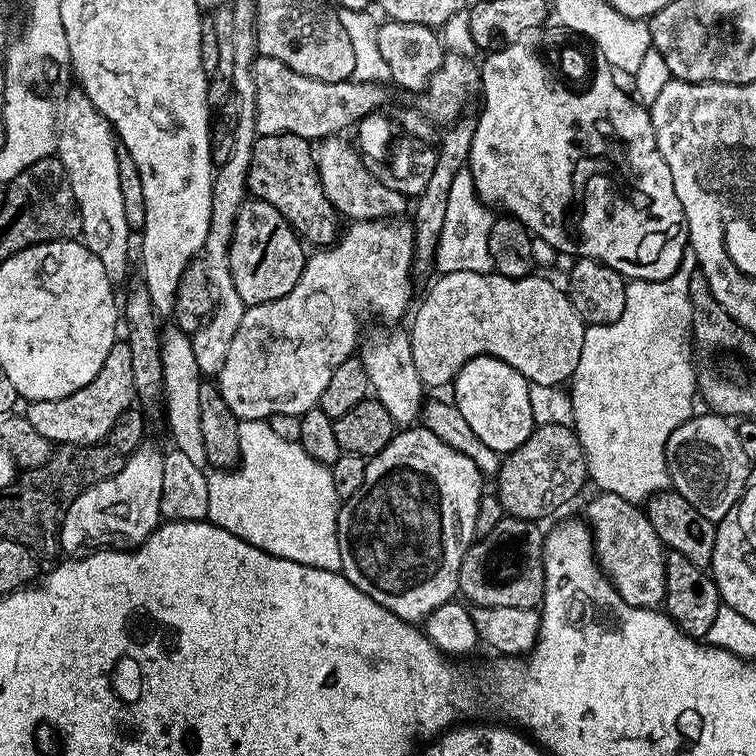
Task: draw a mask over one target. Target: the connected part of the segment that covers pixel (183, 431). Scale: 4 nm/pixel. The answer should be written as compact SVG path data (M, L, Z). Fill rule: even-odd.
M169 327L160 341L160 357L162 358L162 393L163 408L168 418L168 432L172 435L174 448L186 454L196 466L204 469L209 467L206 456L206 442L202 438L202 405L200 401L200 385L202 375L194 358L192 337L179 328Z

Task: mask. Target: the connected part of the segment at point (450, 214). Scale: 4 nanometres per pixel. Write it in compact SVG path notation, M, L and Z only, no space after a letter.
M465 166L454 177L449 191L444 225L436 252L437 271L442 274L492 272L493 259L490 257L489 234L494 220L493 209L486 205L477 194L473 174Z

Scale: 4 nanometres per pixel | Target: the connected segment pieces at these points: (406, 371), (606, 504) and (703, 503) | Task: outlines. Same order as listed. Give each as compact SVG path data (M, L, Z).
M380 326L377 332L372 332L369 336L367 333L363 337L358 359L366 366L371 395L386 408L394 424L412 426L421 419L426 399L426 385L420 380L418 366L414 366L409 333L387 332L387 330L389 330L387 327Z
M600 492L588 504L586 523L592 533L592 551L596 553L596 561L600 563L604 573L618 590L618 594L630 606L659 609L664 603L666 594L666 549L654 526L650 526L648 513L639 504L632 504L626 498L618 498L618 494Z
M715 414L703 415L693 415L670 434L666 442L666 466L674 491L682 494L702 518L718 522L740 501L750 465L738 442L733 421Z

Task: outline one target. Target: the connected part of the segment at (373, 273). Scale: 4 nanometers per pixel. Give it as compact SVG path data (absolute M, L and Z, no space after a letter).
M393 218L391 220L353 220L347 226L349 228L341 234L340 241L337 244L332 244L329 248L324 248L321 252L314 253L313 256L311 253L305 259L302 278L298 278L298 286L294 286L294 290L290 290L290 294L286 294L274 302L245 307L241 325L238 326L237 333L234 334L233 342L230 343L230 350L226 354L226 360L223 362L218 375L218 387L222 398L226 398L226 406L230 406L230 410L234 413L237 420L267 420L269 416L274 414L294 414L301 417L305 412L309 412L311 408L319 405L322 398L322 390L326 390L334 370L338 366L342 366L342 362L353 359L354 353L357 351L362 331L360 332L360 320L356 317L355 312L356 300L360 300L362 313L378 316L386 324L391 324L390 322L400 319L407 310L412 298L412 280L414 280L412 269L414 256L413 225L409 221Z

